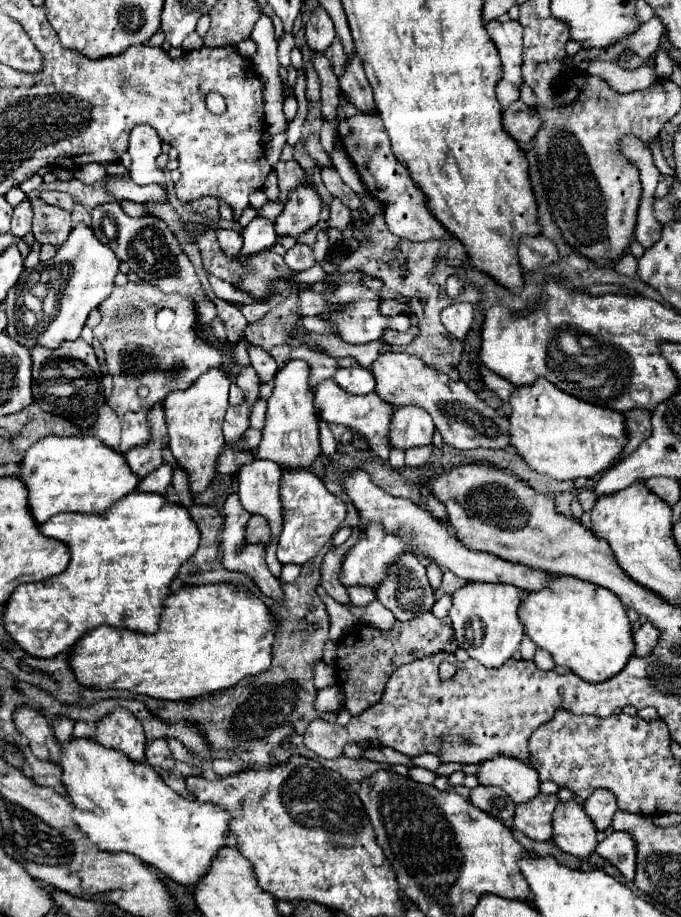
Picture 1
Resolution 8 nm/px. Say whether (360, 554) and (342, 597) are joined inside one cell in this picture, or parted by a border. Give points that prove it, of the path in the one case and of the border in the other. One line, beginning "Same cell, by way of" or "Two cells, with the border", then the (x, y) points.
Two cells, with the border (349, 587), (342, 584), (340, 574), (342, 573), (342, 564), (350, 548), (353, 548), (364, 535), (364, 529), (361, 525)

